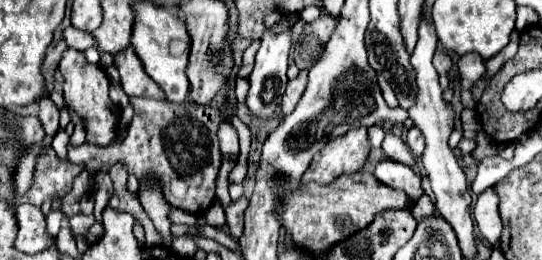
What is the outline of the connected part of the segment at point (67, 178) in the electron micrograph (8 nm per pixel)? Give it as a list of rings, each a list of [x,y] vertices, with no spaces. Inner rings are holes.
[[[43,147],[37,155],[33,185],[27,191],[27,203],[41,207],[47,199],[63,199],[73,189],[73,179],[85,171],[85,165],[59,159],[53,147]]]

